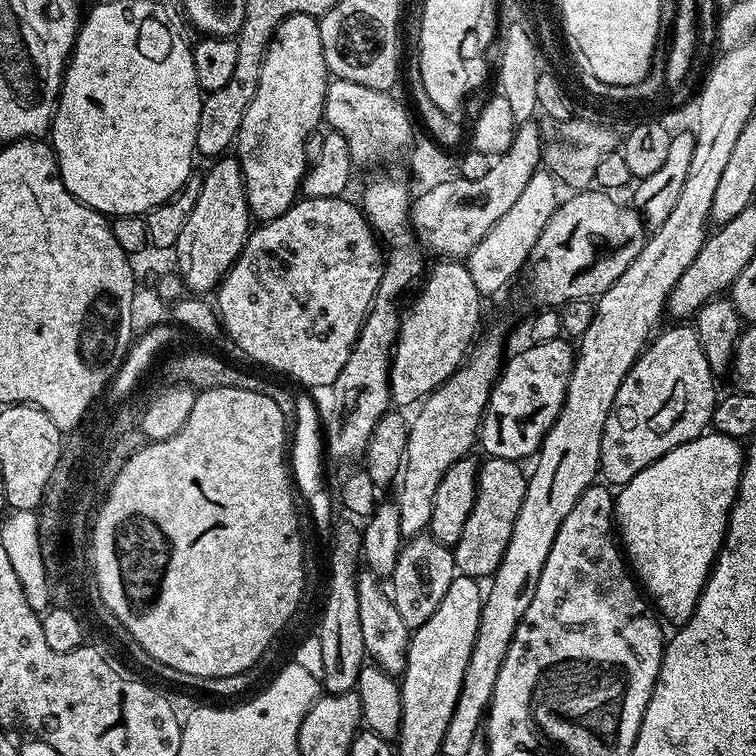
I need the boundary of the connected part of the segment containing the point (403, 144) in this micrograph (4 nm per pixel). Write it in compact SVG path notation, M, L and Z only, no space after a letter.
M333 79L324 103L324 120L333 132L342 134L350 146L353 165L384 164L409 151L414 140L413 117L388 92L379 92L358 82Z

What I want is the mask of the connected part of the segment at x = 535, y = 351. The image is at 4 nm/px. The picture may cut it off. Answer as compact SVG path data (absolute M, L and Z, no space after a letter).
M567 339L551 340L541 344L529 343L512 361L505 363L502 373L492 388L492 396L488 400L488 409L480 422L478 433L479 447L488 451L487 455L494 460L515 460L524 462L524 459L535 457L544 444L548 431L554 426L560 411L564 406L566 390L570 382L572 367L576 361L573 345L568 345Z

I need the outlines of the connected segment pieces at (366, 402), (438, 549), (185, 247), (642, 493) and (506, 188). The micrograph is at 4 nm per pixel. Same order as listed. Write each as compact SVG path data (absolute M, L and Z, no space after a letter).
M398 246L392 252L388 252L385 259L383 276L379 280L378 290L372 299L372 304L368 310L368 316L360 328L359 338L355 341L346 360L346 365L342 366L342 371L338 374L332 385L332 391L336 398L336 416L334 420L326 426L326 452L338 460L361 459L365 449L368 448L374 426L385 415L392 404L391 395L391 351L396 345L399 331L402 327L400 313L396 310L395 301L403 288L410 287L416 278L421 279L425 273L424 256L416 246Z
M430 534L413 536L401 547L390 577L390 595L408 629L421 628L432 617L442 598L446 598L446 590L450 590L450 582L457 574L453 549L439 544Z
M225 154L213 164L216 165L208 173L203 173L198 202L194 202L194 210L190 210L174 249L176 270L185 287L194 294L206 294L206 291L212 292L219 287L220 281L240 257L252 223L239 159Z
M712 430L670 450L646 466L632 481L621 487L615 497L614 524L627 563L650 597L655 611L675 626L687 624L696 613L712 565L724 544L724 535L728 533L728 518L732 515L732 505L736 503L745 459L746 452L741 441Z
M529 122L519 125L516 129L515 138L512 144L499 158L491 161L491 168L488 174L480 180L466 180L457 177L452 182L441 183L428 190L423 190L418 194L418 198L411 203L409 213L409 225L413 228L419 244L426 250L440 254L442 258L458 260L467 257L472 252L474 246L478 244L493 228L494 224L502 218L504 214L515 202L518 197L526 190L526 185L530 182L533 174L539 171L543 163L543 152L541 150L540 127L537 123Z

